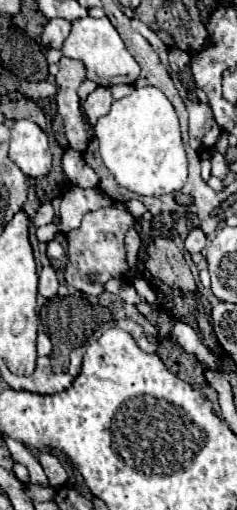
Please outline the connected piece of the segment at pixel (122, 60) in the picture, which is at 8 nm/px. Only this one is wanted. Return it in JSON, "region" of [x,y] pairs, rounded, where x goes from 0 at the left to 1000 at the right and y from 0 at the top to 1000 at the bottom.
{"region":[[[359,33],[359,37],[316,41],[300,69],[266,84],[257,100],[266,100],[274,112],[342,120],[367,135],[367,155],[401,159],[409,167],[435,167],[435,171],[468,171],[468,167],[494,167],[494,163],[561,167],[586,155],[578,120],[527,96],[502,65],[485,61],[485,53],[468,49],[468,41],[451,33],[426,33],[426,37]]]}

